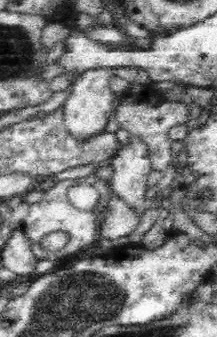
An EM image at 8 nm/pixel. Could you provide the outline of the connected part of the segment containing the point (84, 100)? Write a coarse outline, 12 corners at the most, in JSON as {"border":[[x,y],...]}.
{"border":[[116,68],[84,69],[69,77],[60,107],[79,137],[104,130]]}

